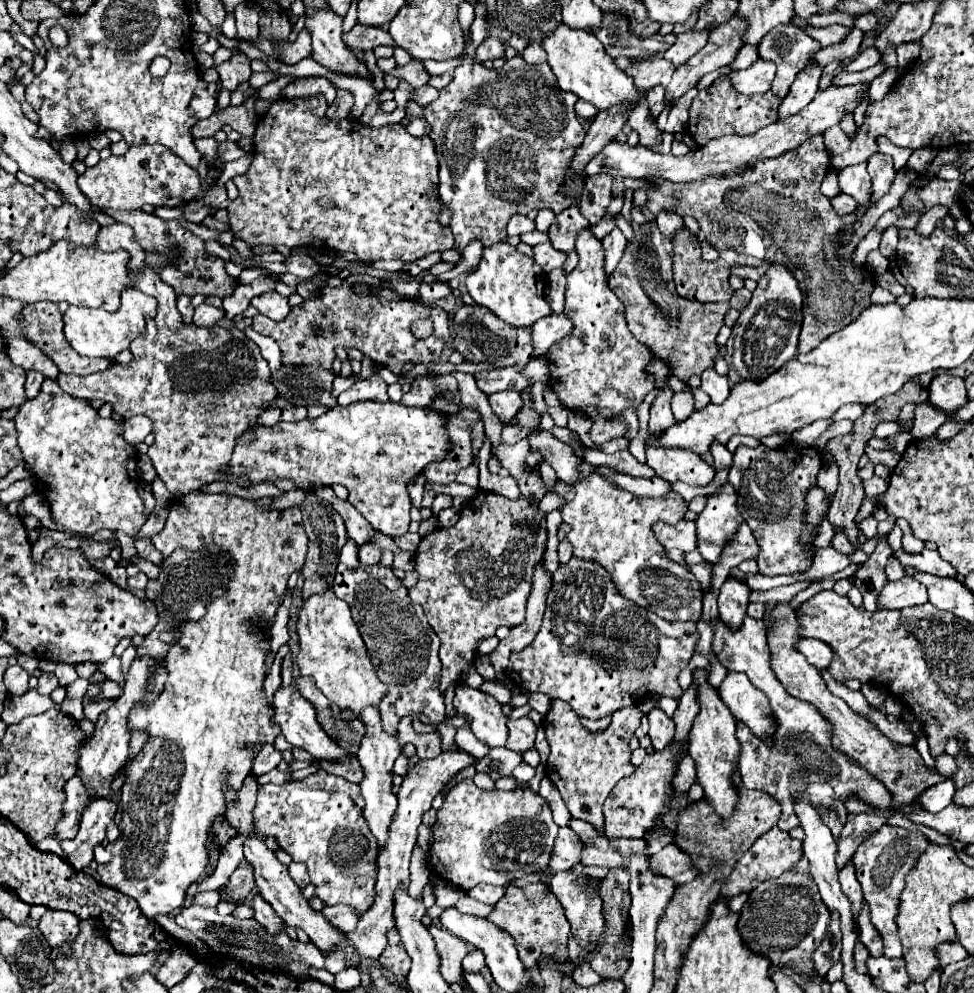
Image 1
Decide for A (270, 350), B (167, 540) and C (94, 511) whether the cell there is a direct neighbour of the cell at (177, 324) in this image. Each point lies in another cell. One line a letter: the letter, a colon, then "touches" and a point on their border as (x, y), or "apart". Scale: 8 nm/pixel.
A: touches (259, 350)
B: touches (188, 492)
C: touches (70, 395)

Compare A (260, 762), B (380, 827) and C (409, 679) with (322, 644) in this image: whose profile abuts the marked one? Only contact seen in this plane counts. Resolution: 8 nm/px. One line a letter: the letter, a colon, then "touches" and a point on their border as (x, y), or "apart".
A: apart
B: touches (367, 706)
C: touches (363, 643)

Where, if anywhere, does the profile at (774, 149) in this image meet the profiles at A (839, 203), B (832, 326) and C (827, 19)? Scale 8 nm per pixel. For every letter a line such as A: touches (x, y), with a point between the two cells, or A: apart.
A: apart
B: touches (740, 170)
C: apart

